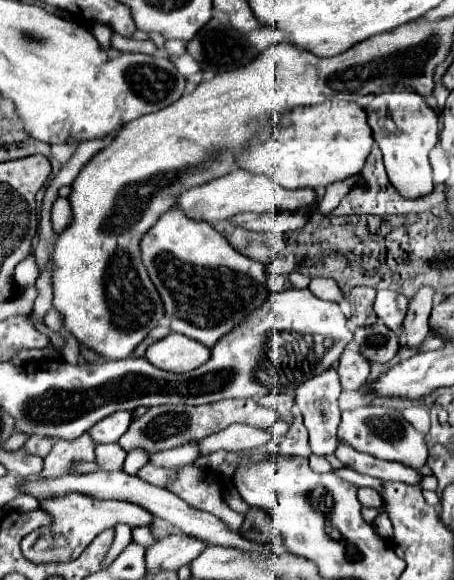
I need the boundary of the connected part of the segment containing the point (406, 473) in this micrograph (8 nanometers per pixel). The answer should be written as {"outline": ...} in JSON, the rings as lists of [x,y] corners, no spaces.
{"outline":[[[340,442],[334,456],[344,464],[350,466],[352,470],[360,474],[368,474],[380,480],[396,480],[396,482],[406,482],[406,484],[420,484],[422,474],[414,468],[408,468],[400,462],[390,462],[390,460],[380,460],[372,454],[364,454],[354,450],[352,446]]]}

